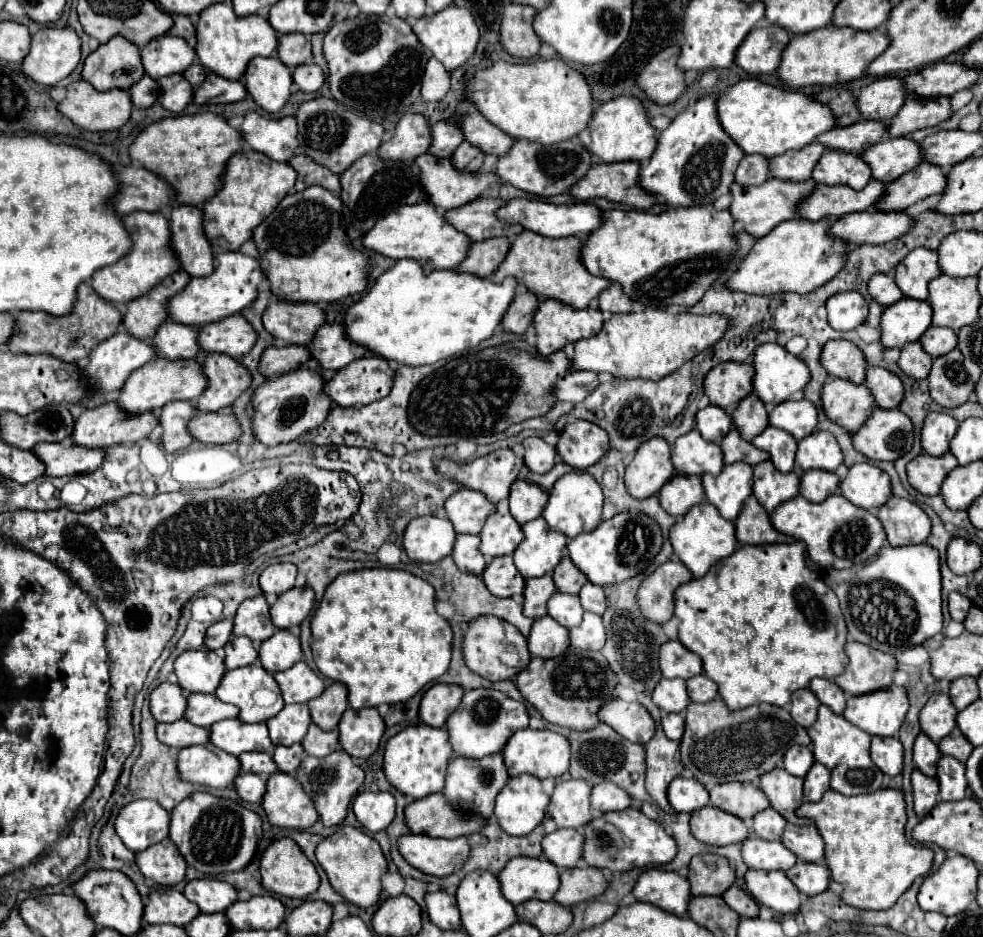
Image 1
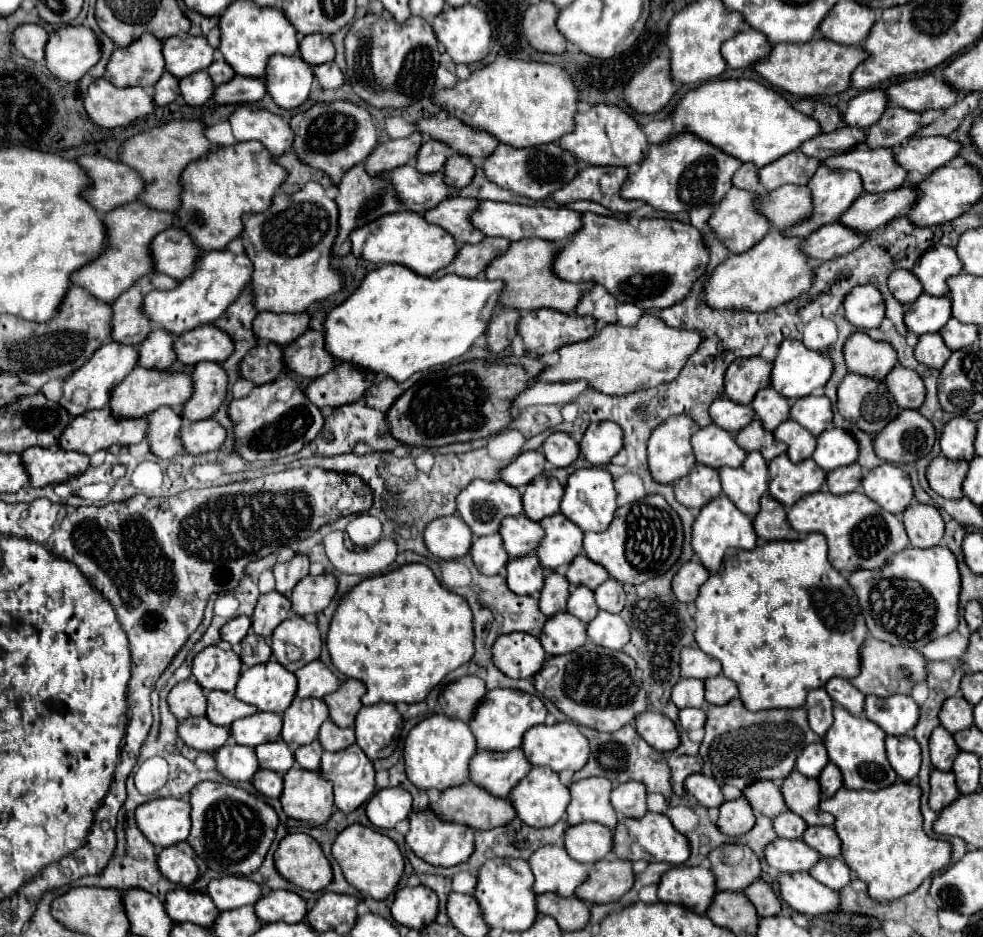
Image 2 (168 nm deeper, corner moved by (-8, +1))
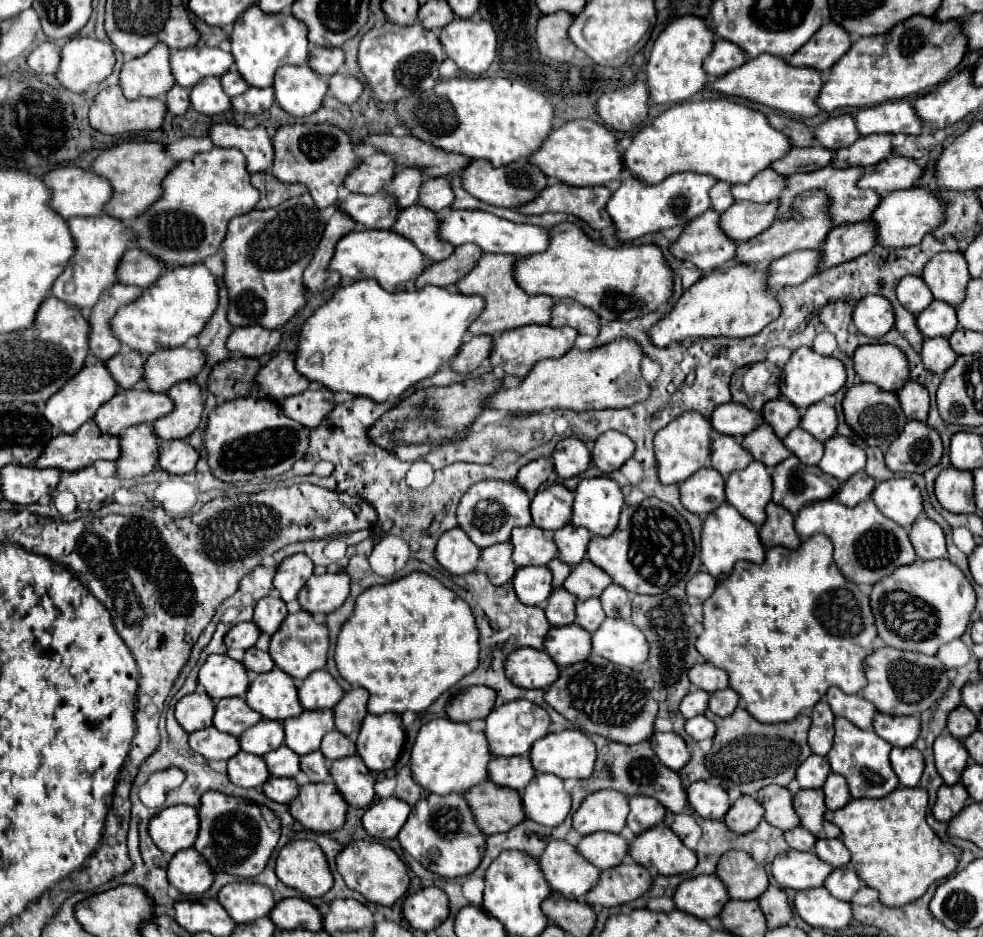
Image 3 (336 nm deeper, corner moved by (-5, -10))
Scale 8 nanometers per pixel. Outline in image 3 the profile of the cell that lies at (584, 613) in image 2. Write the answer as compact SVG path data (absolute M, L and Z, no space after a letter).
M597 597L577 603L577 623L581 627L585 627L589 633L597 631L597 627L603 623L605 617L607 615L605 615L605 611L601 607L601 601Z

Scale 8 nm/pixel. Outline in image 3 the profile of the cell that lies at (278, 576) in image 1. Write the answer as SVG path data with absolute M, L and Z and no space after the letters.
M297 553L297 555L285 557L281 561L281 565L277 567L273 585L279 591L281 599L285 603L289 603L289 601L297 599L301 587L309 581L311 575L313 575L313 561L307 555Z

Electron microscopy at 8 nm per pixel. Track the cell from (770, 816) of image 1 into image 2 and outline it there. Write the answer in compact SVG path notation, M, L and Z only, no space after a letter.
M788 810L774 818L774 830L780 838L800 838L806 828L808 828L806 822Z

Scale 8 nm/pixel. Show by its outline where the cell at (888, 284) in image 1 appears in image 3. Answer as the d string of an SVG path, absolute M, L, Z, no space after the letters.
M907 275L905 279L901 279L901 283L897 285L897 297L903 307L915 315L929 307L929 303L933 301L927 283L923 283L923 279L915 275Z

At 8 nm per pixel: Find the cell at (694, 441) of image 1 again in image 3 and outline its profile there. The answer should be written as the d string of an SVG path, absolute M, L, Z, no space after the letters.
M714 430L711 433L711 446L711 465L725 477L737 469L745 469L753 461L753 455L749 455L749 451L745 451L735 437Z

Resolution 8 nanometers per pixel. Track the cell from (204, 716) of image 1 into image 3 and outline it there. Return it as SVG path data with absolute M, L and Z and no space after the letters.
M227 697L215 703L213 725L223 733L231 733L239 737L245 729L259 723L259 719L261 715L253 711L241 697Z

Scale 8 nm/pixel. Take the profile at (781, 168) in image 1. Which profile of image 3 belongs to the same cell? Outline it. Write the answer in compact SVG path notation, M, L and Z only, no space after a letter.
M773 169L761 171L745 185L733 185L735 201L753 201L753 203L769 203L779 199L785 189L785 177L777 175Z

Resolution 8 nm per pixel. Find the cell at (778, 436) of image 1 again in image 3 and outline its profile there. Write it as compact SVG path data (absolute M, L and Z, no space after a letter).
M801 427L793 429L785 439L783 443L793 451L793 455L799 457L801 463L807 463L807 465L817 465L823 457L823 443L813 439L813 435L805 433Z

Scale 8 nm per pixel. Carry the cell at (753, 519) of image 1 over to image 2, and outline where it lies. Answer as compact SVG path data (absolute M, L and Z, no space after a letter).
M770 494L760 500L760 512L754 516L754 532L762 540L798 540L798 532L786 520L784 506Z

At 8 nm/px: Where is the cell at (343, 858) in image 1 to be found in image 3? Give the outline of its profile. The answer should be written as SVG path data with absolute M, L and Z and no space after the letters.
M353 841L349 843L339 855L337 855L337 871L345 879L347 887L359 891L367 901L373 901L377 905L393 905L397 899L401 899L409 885L409 873L405 863L399 859L399 855L377 843L377 841Z

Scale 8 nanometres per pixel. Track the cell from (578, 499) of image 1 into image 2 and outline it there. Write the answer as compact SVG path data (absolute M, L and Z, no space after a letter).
M578 468L570 474L560 512L572 520L582 532L602 532L610 526L616 510L616 492L612 484L612 476L604 468Z

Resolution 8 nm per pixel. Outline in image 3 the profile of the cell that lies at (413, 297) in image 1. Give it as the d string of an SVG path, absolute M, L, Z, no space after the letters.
M361 279L341 285L333 297L323 303L301 327L295 351L295 367L309 381L321 383L329 391L347 391L357 397L369 397L375 403L397 399L405 389L431 377L445 361L451 361L467 333L469 325L483 311L483 299L463 295L441 287L423 287L415 291L385 291L375 279Z

